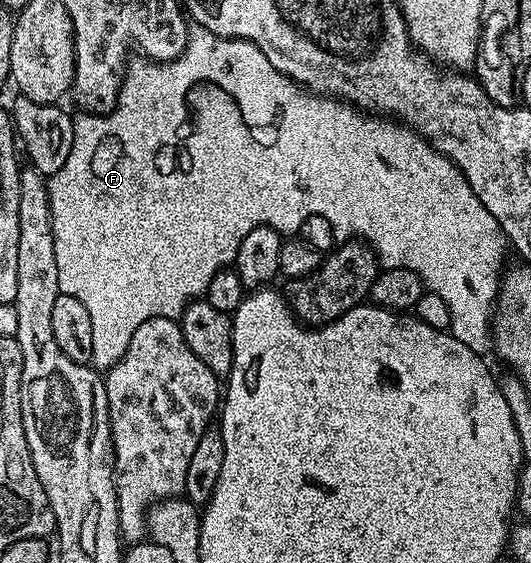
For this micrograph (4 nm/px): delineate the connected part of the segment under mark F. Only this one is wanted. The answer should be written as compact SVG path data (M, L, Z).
M200 27L190 32L187 47L172 61L137 60L141 61L128 62L117 96L117 105L110 113L94 115L82 112L81 118L74 120L74 142L71 144L67 163L48 178L59 287L62 293L75 295L75 299L79 299L83 307L87 307L87 315L91 315L92 364L98 370L108 371L115 362L123 359L131 343L131 335L135 335L139 323L147 323L147 319L152 317L180 318L181 312L190 301L204 298L216 273L230 268L237 260L239 243L243 243L243 235L247 235L247 231L255 231L255 227L266 225L282 235L289 235L295 229L293 217L304 219L311 215L323 215L323 219L331 223L333 236L338 242L360 239L370 245L384 268L415 271L428 292L440 295L447 302L447 307L451 310L448 332L459 339L459 343L471 347L471 351L482 355L490 352L491 314L497 299L497 290L501 288L503 266L506 264L505 235L495 215L491 215L491 211L487 211L487 207L479 203L479 195L471 191L457 164L433 148L416 129L410 129L381 115L366 115L362 110L338 98L312 92L287 75L275 71L275 67L271 67L271 59L267 59L267 55L263 55L263 51L259 51L255 43L239 41L235 37L220 37Z

